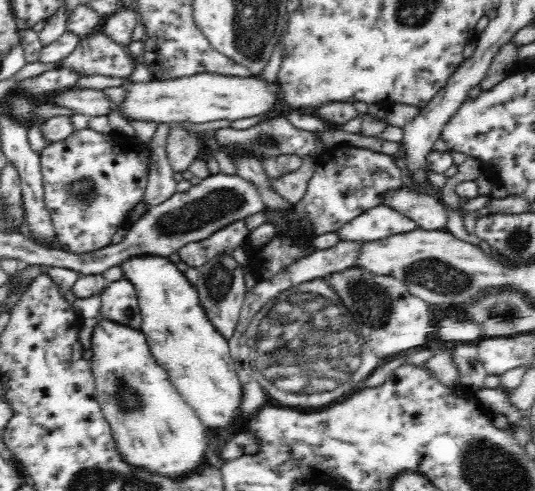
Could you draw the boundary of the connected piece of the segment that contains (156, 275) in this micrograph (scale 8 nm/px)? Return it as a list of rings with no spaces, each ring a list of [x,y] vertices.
[[[144,255],[141,257],[132,257],[125,260],[119,267],[123,268],[123,278],[128,279],[135,287],[137,293],[138,305],[142,316],[141,332],[145,335],[151,354],[155,357],[155,360],[161,365],[167,372],[168,378],[174,384],[177,392],[184,398],[184,401],[197,413],[197,416],[201,419],[201,422],[207,429],[213,430],[213,432],[227,432],[227,430],[233,429],[233,426],[239,422],[239,416],[241,416],[241,402],[243,402],[243,386],[239,381],[236,368],[234,367],[234,360],[230,355],[230,349],[228,341],[213,327],[209,318],[207,318],[206,311],[199,304],[197,289],[188,282],[185,274],[181,273],[177,264],[173,264],[169,258],[161,256]]]

